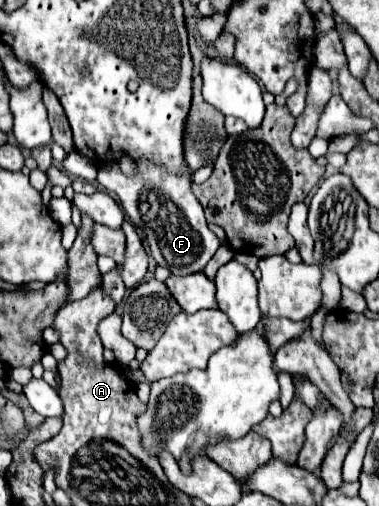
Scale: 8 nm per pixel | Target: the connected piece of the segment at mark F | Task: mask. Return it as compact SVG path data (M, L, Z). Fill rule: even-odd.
M113 164L111 168L99 168L97 182L105 190L119 196L127 218L145 234L151 256L159 266L165 266L173 274L181 276L203 272L207 262L219 250L221 242L207 228L203 208L191 194L191 180L185 180L185 176L173 176L163 168L145 168L145 164L135 166L135 176L125 176L119 170L119 164Z

